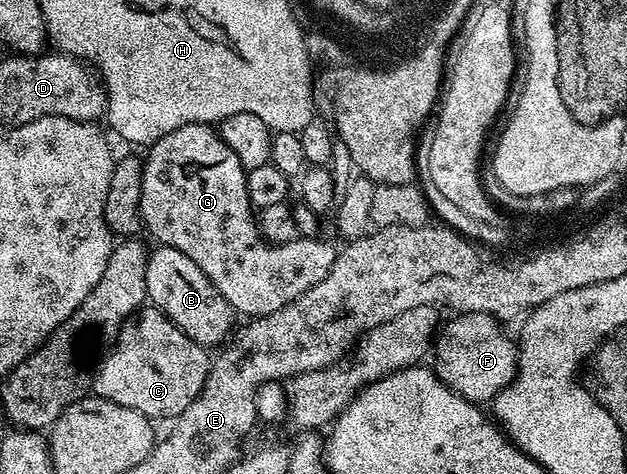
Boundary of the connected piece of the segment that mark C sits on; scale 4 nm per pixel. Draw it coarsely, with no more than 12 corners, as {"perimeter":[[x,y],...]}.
{"perimeter":[[155,307],[124,320],[94,393],[179,417],[210,353]]}

